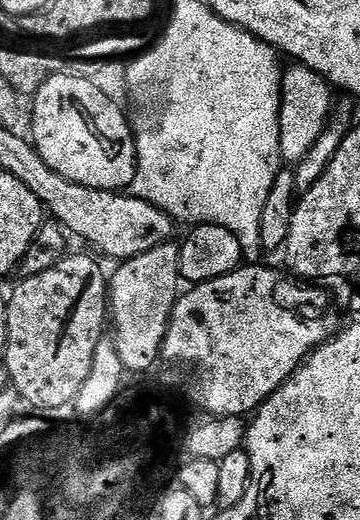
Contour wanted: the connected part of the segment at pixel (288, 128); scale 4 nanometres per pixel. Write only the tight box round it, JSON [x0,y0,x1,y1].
[280,63,334,163]

